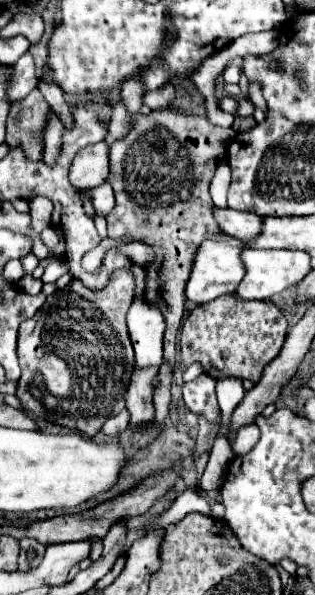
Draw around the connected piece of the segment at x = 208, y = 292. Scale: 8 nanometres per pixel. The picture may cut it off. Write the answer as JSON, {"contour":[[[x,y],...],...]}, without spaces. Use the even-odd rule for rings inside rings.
{"contour":[[[207,239],[205,243],[201,243],[201,247],[197,249],[195,259],[193,259],[191,275],[189,275],[189,281],[185,287],[185,297],[197,305],[203,305],[203,303],[217,299],[219,295],[235,291],[239,281],[245,275],[245,267],[239,257],[241,249],[243,249],[243,245],[237,239],[227,241],[227,243],[215,243],[215,241]]]}

